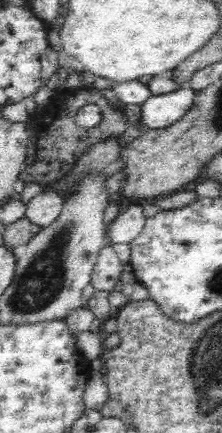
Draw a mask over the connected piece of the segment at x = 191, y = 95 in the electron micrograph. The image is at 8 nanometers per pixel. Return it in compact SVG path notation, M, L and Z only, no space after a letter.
M180 86L178 90L164 96L152 96L142 106L142 122L150 130L168 128L190 112L194 100L196 100L196 90L192 90L190 86Z

